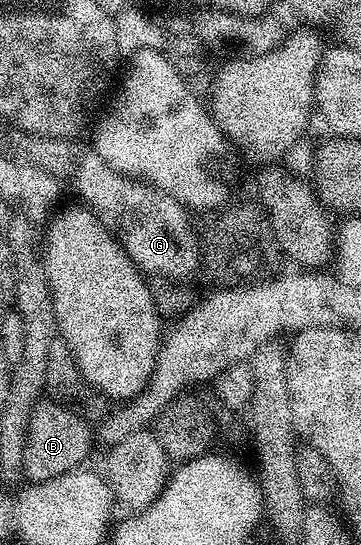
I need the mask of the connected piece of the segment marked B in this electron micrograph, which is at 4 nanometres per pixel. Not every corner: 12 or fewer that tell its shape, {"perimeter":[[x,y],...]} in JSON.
{"perimeter":[[51,399],[30,414],[22,471],[75,472],[92,452],[89,421]]}

